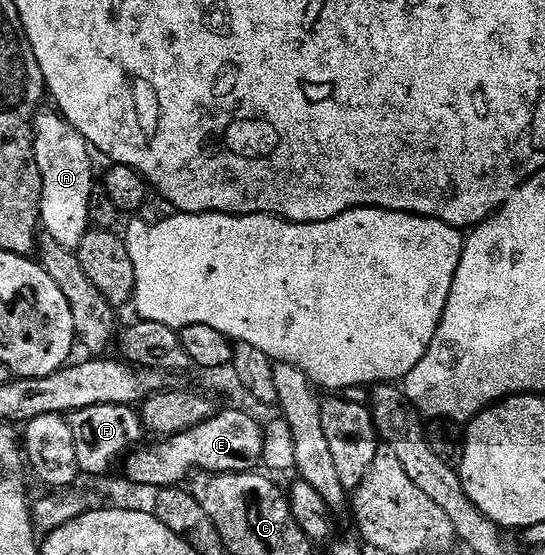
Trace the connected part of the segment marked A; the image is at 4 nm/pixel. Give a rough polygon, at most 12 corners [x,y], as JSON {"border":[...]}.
{"border":[[61,114],[34,119],[41,229],[77,251],[91,229],[92,147]]}

